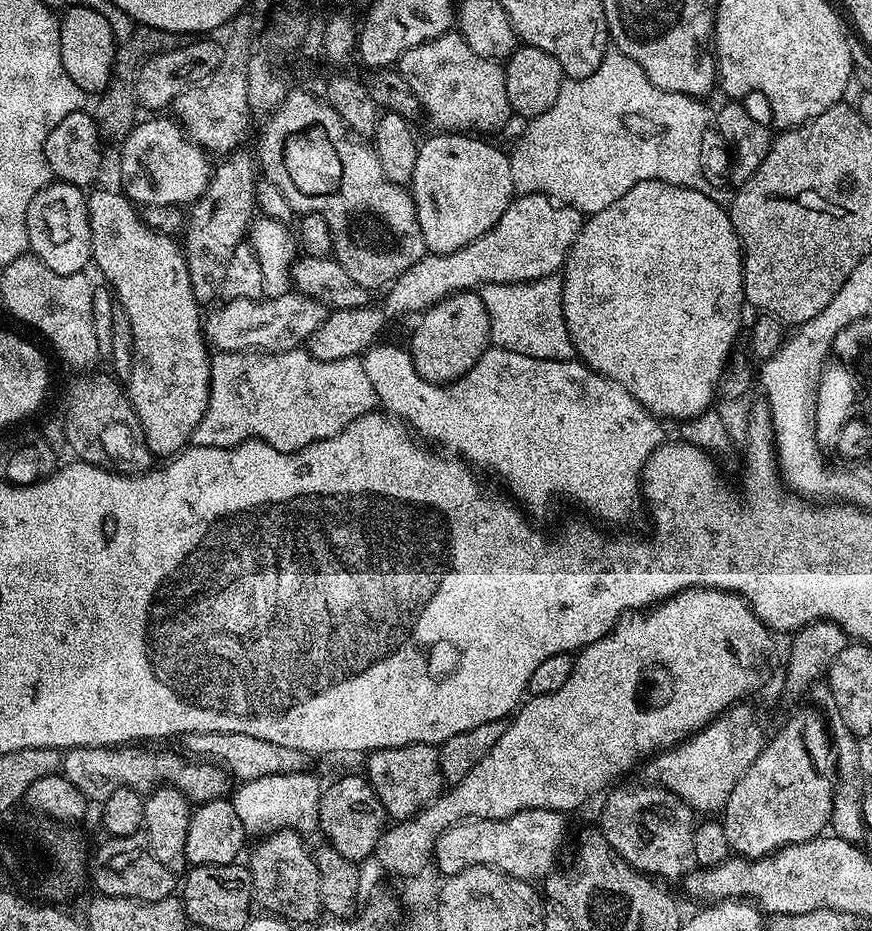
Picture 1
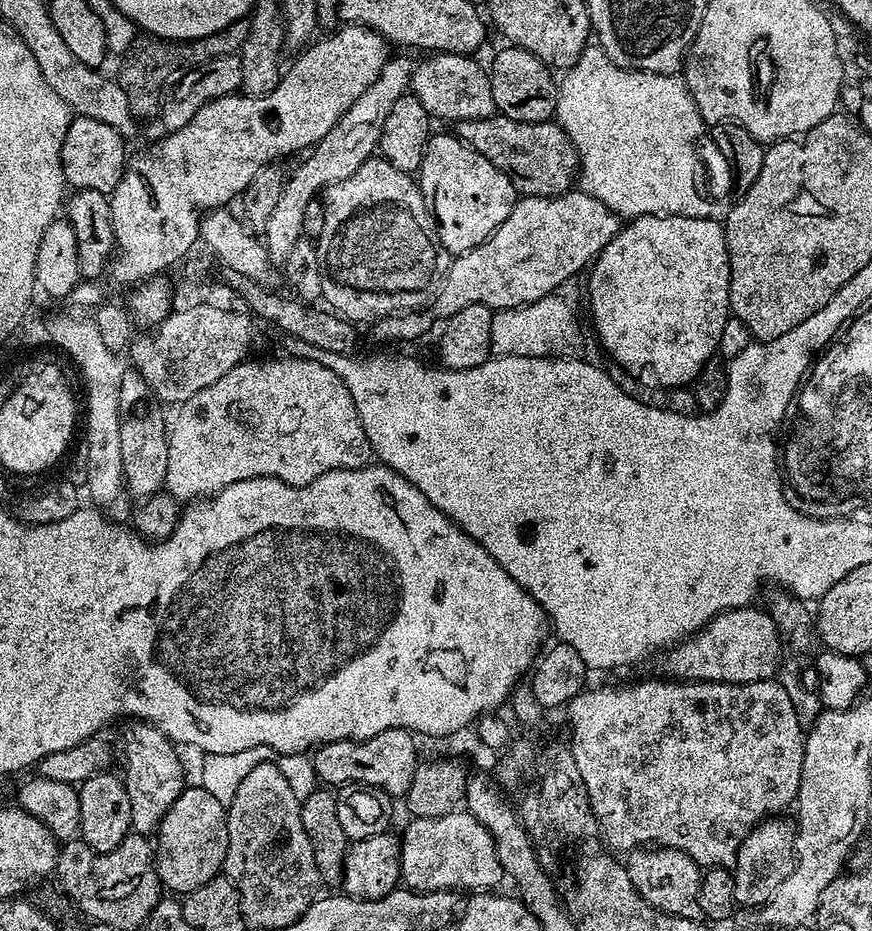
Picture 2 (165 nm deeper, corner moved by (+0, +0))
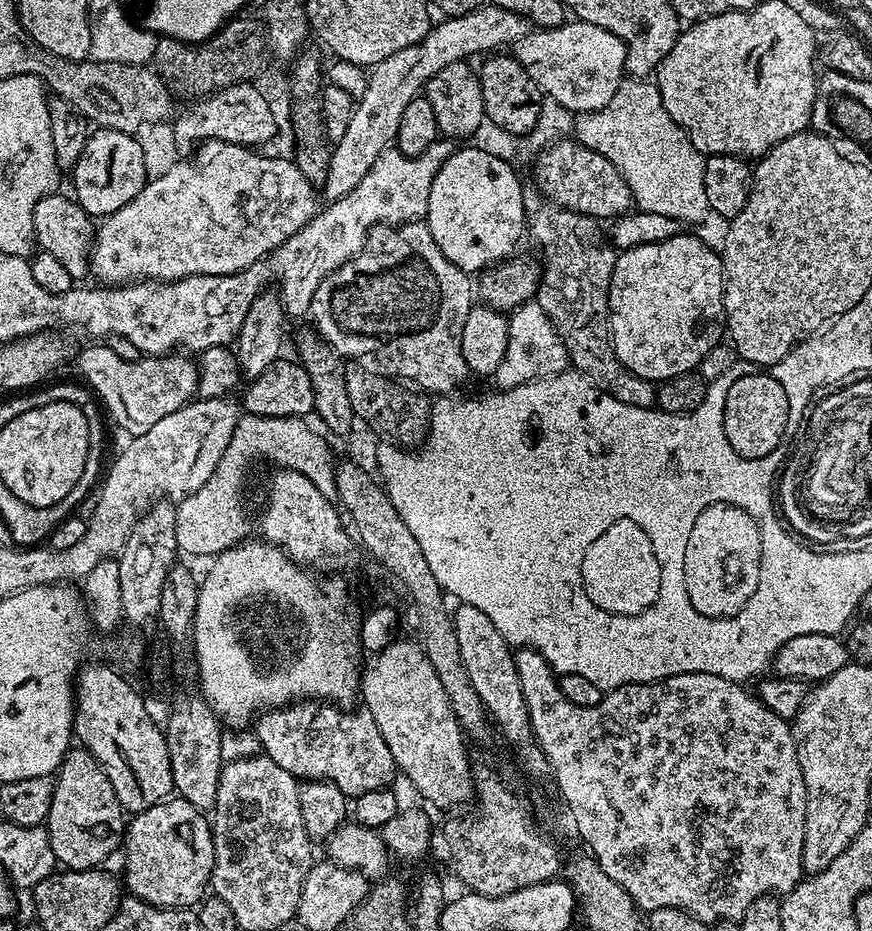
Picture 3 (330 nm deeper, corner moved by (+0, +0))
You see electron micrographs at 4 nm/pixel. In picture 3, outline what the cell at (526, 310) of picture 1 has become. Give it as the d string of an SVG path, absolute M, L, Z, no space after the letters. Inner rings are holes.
M520 304L507 313L507 318L506 354L502 354L502 362L498 362L498 370L494 374L497 389L513 388L515 384L525 384L527 380L540 380L543 376L569 371L566 346L540 304Z

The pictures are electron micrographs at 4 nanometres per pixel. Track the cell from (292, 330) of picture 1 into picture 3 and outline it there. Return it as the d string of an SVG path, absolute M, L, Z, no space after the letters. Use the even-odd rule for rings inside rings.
M96 342L75 353L72 364L85 385L97 396L109 419L135 438L146 434L150 426L189 403L196 393L199 365L186 354L145 355L135 360L119 359L108 345Z

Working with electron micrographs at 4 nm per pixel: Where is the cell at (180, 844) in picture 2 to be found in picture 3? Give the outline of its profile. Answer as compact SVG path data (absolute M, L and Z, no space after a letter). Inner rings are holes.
M179 798L162 800L135 813L122 843L124 868L128 871L122 880L127 891L145 905L153 904L159 908L191 909L199 905L214 870L212 833L209 817Z

